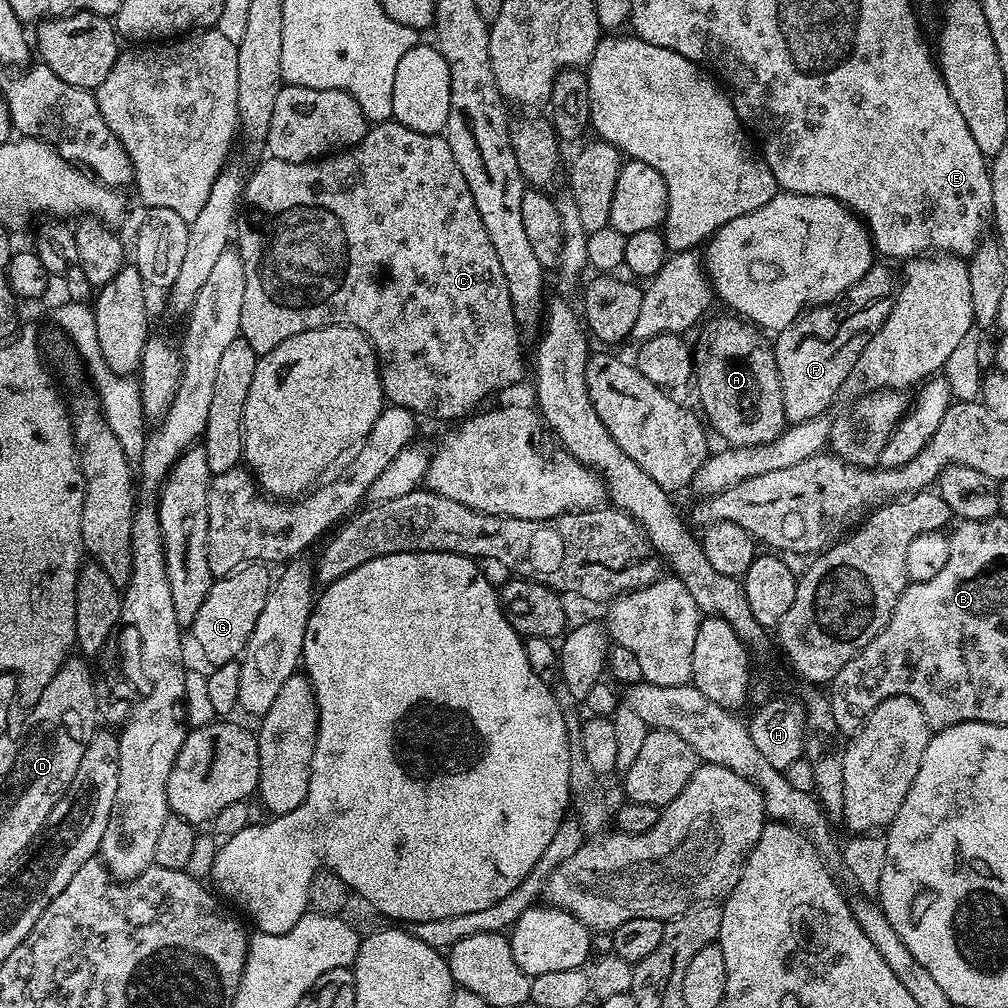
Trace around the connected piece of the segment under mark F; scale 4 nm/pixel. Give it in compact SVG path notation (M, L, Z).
M873 266L857 284L847 288L839 300L805 311L799 320L794 321L790 327L783 328L775 337L774 351L778 378L782 382L782 406L785 421L789 425L801 424L812 418L823 416L829 411L827 408L831 406L832 399L840 396L840 388L846 382L854 362L858 362L858 354L862 354L866 342L870 342L870 338L878 334L882 322L886 322L897 287L894 272L892 276L890 269Z

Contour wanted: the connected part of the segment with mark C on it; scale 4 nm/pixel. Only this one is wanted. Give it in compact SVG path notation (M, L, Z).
M391 119L373 123L362 142L358 142L353 148L345 148L321 159L310 160L307 164L295 164L268 156L253 174L251 172L247 177L242 204L242 216L243 219L244 216L248 219L248 224L241 223L238 228L238 251L246 274L240 334L242 339L250 342L250 346L254 346L257 354L274 350L274 346L286 342L286 338L302 334L306 330L325 328L331 324L345 324L357 328L367 336L376 351L385 401L408 408L417 414L425 412L428 416L441 416L444 420L459 421L467 417L473 410L481 407L479 404L491 392L500 392L523 378L524 352L520 349L522 329L517 324L512 309L506 274L502 274L502 262L498 262L498 254L494 254L490 234L486 234L486 226L482 226L478 206L474 206L474 194L470 194L470 186L466 186L466 178L462 178L462 170L458 170L458 162L454 162L454 150L450 150L443 135L422 134Z

